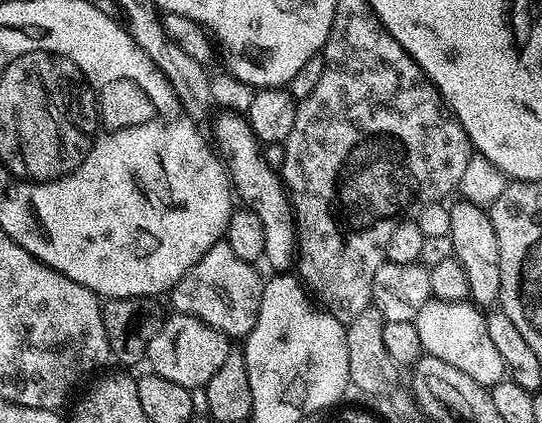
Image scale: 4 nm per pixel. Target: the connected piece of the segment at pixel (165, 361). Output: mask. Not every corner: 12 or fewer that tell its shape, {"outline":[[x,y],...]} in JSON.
{"outline":[[192,316],[164,319],[145,360],[199,390],[232,341]]}

